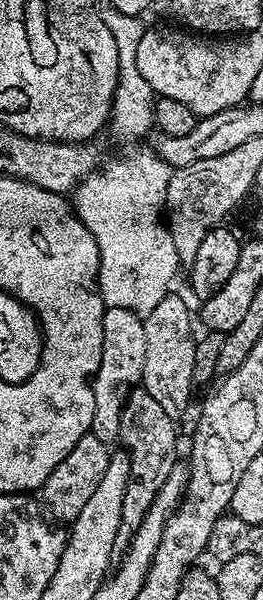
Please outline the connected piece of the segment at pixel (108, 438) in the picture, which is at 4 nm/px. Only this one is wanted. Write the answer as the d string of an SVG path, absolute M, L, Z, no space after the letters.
M108 307L103 315L103 355L91 378L95 395L95 415L91 432L95 439L113 443L121 435L121 412L129 392L141 385L143 359L147 359L147 335L142 314L123 307Z

